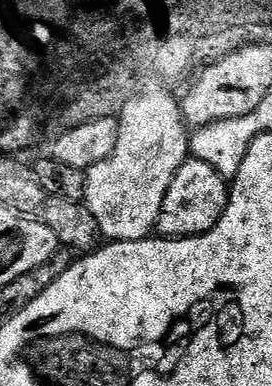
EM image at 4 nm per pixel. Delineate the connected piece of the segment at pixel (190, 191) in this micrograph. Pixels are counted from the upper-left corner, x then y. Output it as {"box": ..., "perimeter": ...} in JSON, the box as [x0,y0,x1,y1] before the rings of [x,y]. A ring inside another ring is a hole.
{"box":[157,159,231,237],"perimeter":[[[188,159],[173,177],[173,183],[169,183],[169,191],[165,191],[165,203],[161,203],[161,215],[157,226],[158,236],[161,237],[200,237],[209,232],[214,225],[221,220],[227,210],[227,203],[231,199],[228,178],[221,176],[217,167],[213,167],[204,161]]]}

